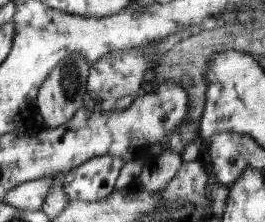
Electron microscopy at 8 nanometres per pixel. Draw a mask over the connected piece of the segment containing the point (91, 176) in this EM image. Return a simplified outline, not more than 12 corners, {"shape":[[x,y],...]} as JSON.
{"shape":[[93,157],[63,175],[69,200],[98,202],[125,161]]}

